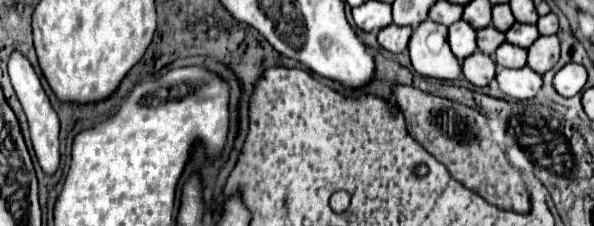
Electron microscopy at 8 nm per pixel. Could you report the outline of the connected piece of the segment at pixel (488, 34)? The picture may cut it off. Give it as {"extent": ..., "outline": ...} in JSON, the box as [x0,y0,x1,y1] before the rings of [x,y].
{"extent":[477,26,505,54],"outline":[[[493,26],[477,30],[477,46],[485,54],[493,54],[503,42],[505,42],[505,34],[497,32],[497,28],[493,28]]]}

